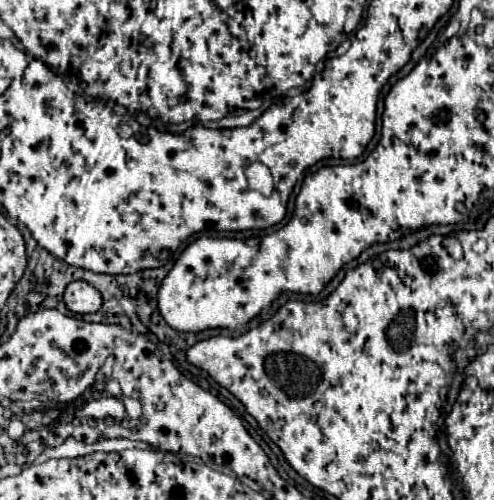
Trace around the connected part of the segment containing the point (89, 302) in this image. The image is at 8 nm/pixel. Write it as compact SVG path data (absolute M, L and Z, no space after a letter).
M76 280L76 282L72 282L72 284L66 286L64 302L66 302L66 306L68 306L72 312L88 314L88 312L98 312L98 310L100 310L100 306L102 306L102 296L100 296L100 292L98 292L94 286L90 286L88 282Z

